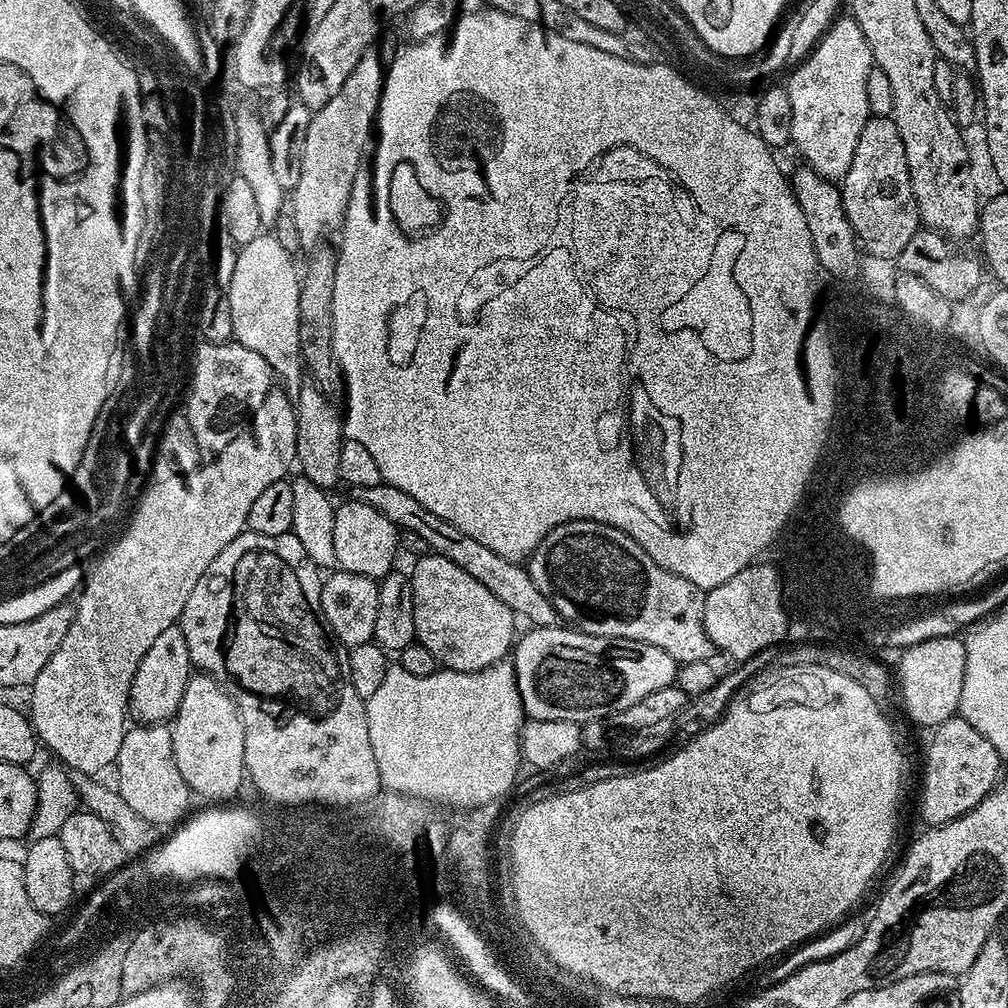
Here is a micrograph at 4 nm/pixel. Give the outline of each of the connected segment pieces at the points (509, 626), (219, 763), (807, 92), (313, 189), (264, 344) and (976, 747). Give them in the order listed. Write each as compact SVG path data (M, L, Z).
M435 554L419 557L410 571L412 581L412 593L414 594L414 630L416 639L430 654L434 654L437 665L441 669L450 672L480 672L484 668L490 668L505 659L504 656L513 651L514 641L517 639L516 613L510 611L506 602L498 602L482 582L470 578L466 570L454 566L450 558L442 558Z
M196 674L191 677L186 686L186 690L182 694L182 702L180 703L180 709L176 711L176 715L170 724L172 730L172 745L174 746L174 758L176 759L176 765L178 766L178 774L182 774L182 778L186 781L189 788L197 797L205 796L208 802L228 802L232 795L240 788L240 783L245 783L246 773L244 770L244 723L240 717L240 712L236 709L236 704L232 701L229 689L220 681L212 679L207 674Z
M845 18L837 19L820 37L820 43L809 52L808 57L791 69L792 77L786 81L786 87L790 98L792 144L804 155L803 163L822 178L833 182L843 181L846 170L850 170L850 162L854 162L858 134L862 134L862 126L866 126L870 115L866 102L866 78L870 78L873 67L872 51L858 22Z
M376 50L365 52L362 58L358 58L358 66L354 66L350 78L346 78L345 84L342 85L342 90L338 90L338 94L334 94L334 98L330 98L326 106L312 113L310 126L306 129L306 147L302 149L302 175L298 177L298 186L290 192L290 213L295 225L298 226L301 249L315 250L327 241L324 240L327 236L335 237L343 229L350 194L361 175L360 163L363 160L365 163L366 153L374 136L376 115L380 109L380 99L384 89L385 71L385 61L380 61Z
M262 234L239 249L237 265L226 289L235 343L254 350L254 354L262 354L273 373L279 379L281 376L285 380L283 383L292 390L300 388L306 376L298 338L301 273L294 261L294 256L282 249L275 235Z
M957 714L948 720L943 720L936 728L931 729L928 740L928 749L924 752L924 785L920 788L920 812L924 815L924 824L928 826L935 826L937 824L945 824L954 818L958 818L962 814L966 814L970 810L974 810L974 806L978 806L978 802L982 802L993 790L997 787L998 781L996 779L1000 776L1000 764L1002 758L998 754L998 750L994 750L994 746L990 746L988 739L978 730L974 730L974 726L970 726L970 722L966 722L963 716Z

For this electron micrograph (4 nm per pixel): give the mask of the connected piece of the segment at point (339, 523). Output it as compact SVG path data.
M349 498L345 504L337 503L334 514L334 554L336 563L350 574L366 574L379 581L393 571L398 552L398 529L386 514L378 514L374 506Z

